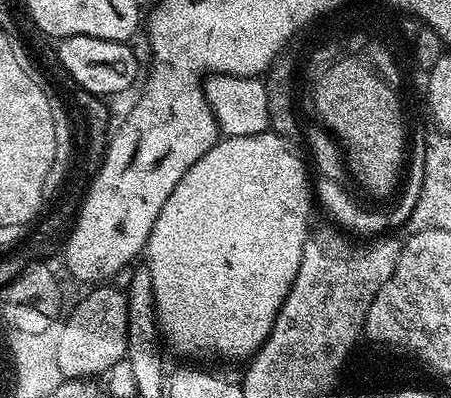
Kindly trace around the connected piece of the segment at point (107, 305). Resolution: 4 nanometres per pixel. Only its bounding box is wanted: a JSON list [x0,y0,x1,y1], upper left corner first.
[54,285,127,379]

